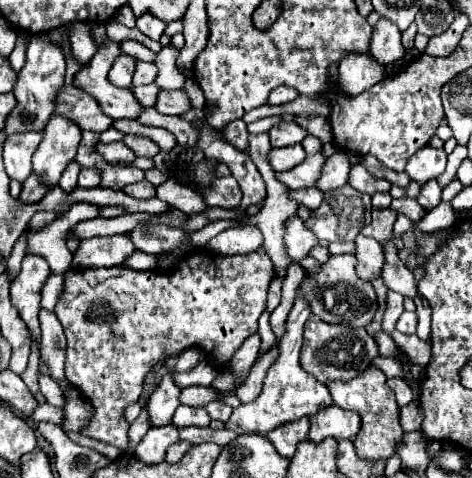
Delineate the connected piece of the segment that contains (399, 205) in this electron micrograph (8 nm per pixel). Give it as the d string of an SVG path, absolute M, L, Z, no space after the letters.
M409 197L393 199L393 201L391 201L391 209L393 209L395 213L403 213L403 215L407 215L413 223L417 223L419 219L423 219L423 217L427 215L427 209L419 207L417 201L415 201L415 199L409 199Z

